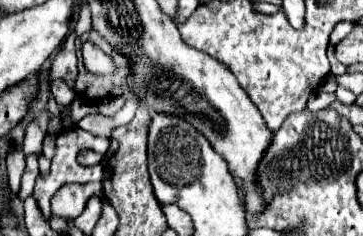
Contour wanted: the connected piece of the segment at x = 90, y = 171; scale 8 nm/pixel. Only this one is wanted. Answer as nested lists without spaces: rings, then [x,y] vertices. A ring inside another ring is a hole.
[[[77,125],[65,129],[65,131],[57,137],[57,141],[55,141],[55,157],[53,157],[53,161],[51,161],[51,169],[49,169],[49,173],[47,173],[45,177],[43,177],[43,175],[37,177],[37,181],[35,181],[35,191],[33,191],[33,197],[37,199],[37,205],[39,205],[43,217],[46,219],[51,215],[51,198],[65,183],[89,183],[89,181],[101,181],[101,179],[103,179],[103,167],[83,167],[83,165],[77,163],[77,155],[79,155],[81,151],[87,151],[87,149],[97,151],[97,153],[107,153],[107,149],[109,149],[109,139],[91,135],[89,131],[83,131],[83,129],[77,127]]]

